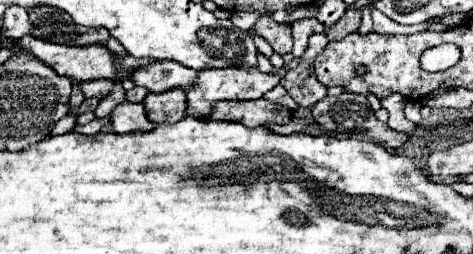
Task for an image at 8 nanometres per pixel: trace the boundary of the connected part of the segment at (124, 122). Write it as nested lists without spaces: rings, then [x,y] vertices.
[[[120,103],[112,115],[110,123],[114,125],[116,133],[136,133],[136,131],[152,131],[156,125],[146,117],[142,103]]]

